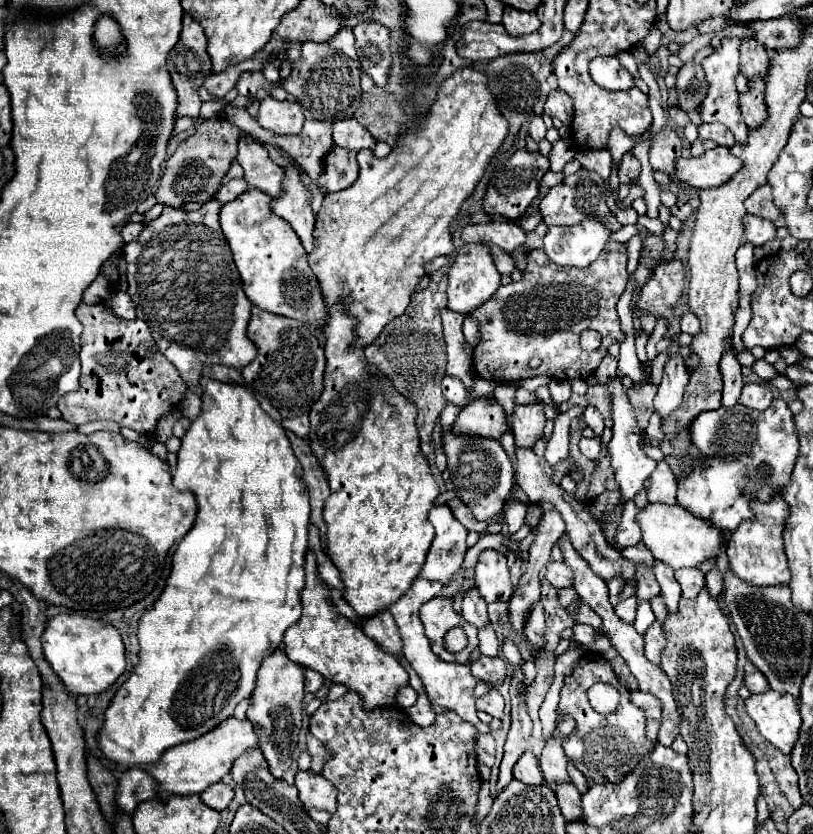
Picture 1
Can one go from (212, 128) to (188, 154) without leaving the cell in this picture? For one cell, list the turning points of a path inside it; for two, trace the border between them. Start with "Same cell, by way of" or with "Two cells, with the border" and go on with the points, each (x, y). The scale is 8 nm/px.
Same cell, by way of (216, 138)

